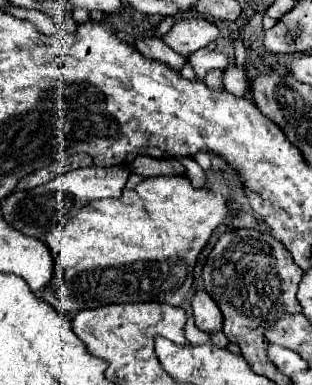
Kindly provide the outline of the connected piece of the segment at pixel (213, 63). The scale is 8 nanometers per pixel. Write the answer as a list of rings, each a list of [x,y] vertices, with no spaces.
[[[200,49],[200,51],[192,53],[192,55],[188,57],[188,61],[192,63],[192,67],[194,67],[198,79],[204,79],[204,75],[206,75],[210,69],[214,69],[214,67],[220,67],[220,69],[228,67],[228,61],[230,61],[230,59],[228,59],[228,55],[224,55],[224,53],[220,53],[220,51]]]

